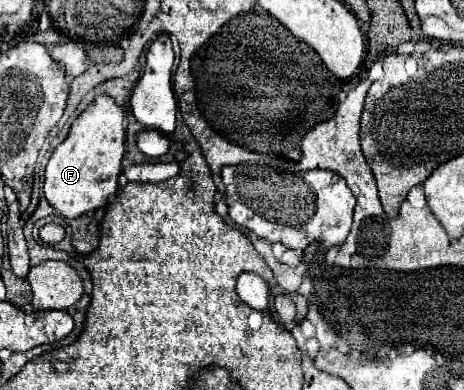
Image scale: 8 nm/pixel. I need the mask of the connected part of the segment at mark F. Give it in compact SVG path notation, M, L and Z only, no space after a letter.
M97 96L83 114L71 124L67 140L55 148L45 170L45 198L49 206L59 212L63 218L79 218L85 212L99 210L107 206L109 198L117 192L117 178L121 174L121 162L125 156L125 112L111 96Z

